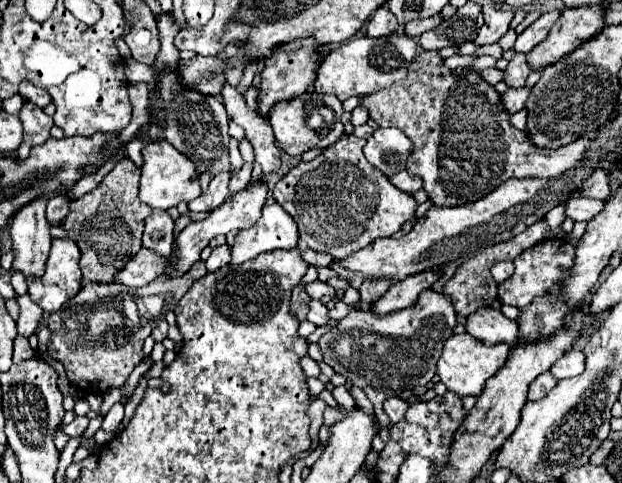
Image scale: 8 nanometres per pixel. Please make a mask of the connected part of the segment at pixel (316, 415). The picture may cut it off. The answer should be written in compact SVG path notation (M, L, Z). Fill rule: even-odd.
M313 399L311 405L309 405L309 417L311 417L311 425L315 425L315 431L321 429L323 425L323 411L325 411L327 403L323 399Z

